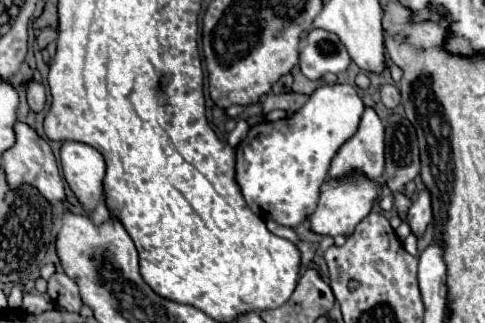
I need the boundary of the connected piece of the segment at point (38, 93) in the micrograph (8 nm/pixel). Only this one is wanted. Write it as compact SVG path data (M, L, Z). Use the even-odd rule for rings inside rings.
M29 82L27 86L27 104L33 112L41 112L45 108L45 88L37 82Z

